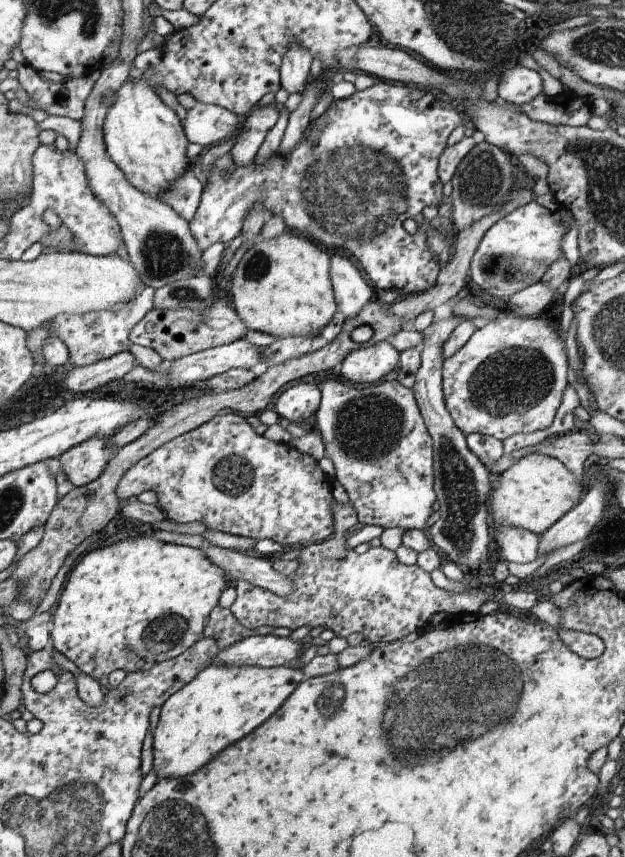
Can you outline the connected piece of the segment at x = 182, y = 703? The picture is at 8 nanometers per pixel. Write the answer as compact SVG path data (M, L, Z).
M298 665L207 666L161 706L153 740L153 769L158 778L182 778L195 773L226 746L244 738L278 712L303 681L304 674Z

